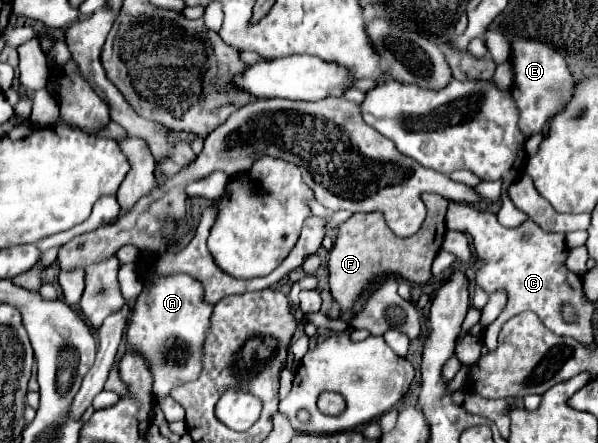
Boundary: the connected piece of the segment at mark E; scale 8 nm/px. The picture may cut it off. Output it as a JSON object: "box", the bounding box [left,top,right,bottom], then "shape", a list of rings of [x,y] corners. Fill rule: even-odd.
{"box":[510,40,576,138],"shape":[[[538,40],[512,42],[510,60],[514,66],[512,96],[514,96],[516,108],[520,112],[518,128],[526,138],[530,138],[532,134],[542,134],[544,130],[548,130],[550,120],[558,112],[562,112],[562,108],[570,102],[570,96],[574,96],[576,80],[574,80],[572,72],[568,70],[564,56],[558,50],[554,50],[548,44],[538,42]]]}

